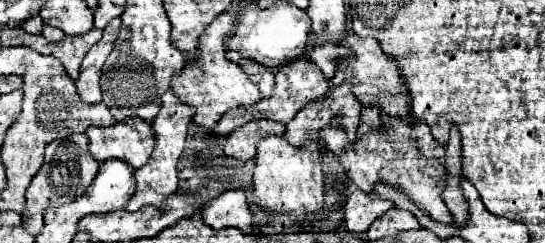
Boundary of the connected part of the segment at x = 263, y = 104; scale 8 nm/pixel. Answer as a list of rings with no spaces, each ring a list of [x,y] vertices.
[[[302,55],[296,61],[290,61],[288,65],[282,65],[276,73],[276,85],[274,85],[274,95],[268,99],[260,99],[256,105],[252,105],[250,109],[232,109],[232,113],[226,113],[224,119],[220,119],[220,125],[216,125],[216,133],[220,133],[220,137],[226,137],[228,133],[232,133],[236,127],[244,125],[250,119],[270,119],[270,121],[278,121],[278,123],[288,123],[292,121],[292,117],[310,101],[314,99],[322,99],[328,93],[328,81],[324,79],[324,75],[320,73],[320,69],[308,61],[308,55]]]

